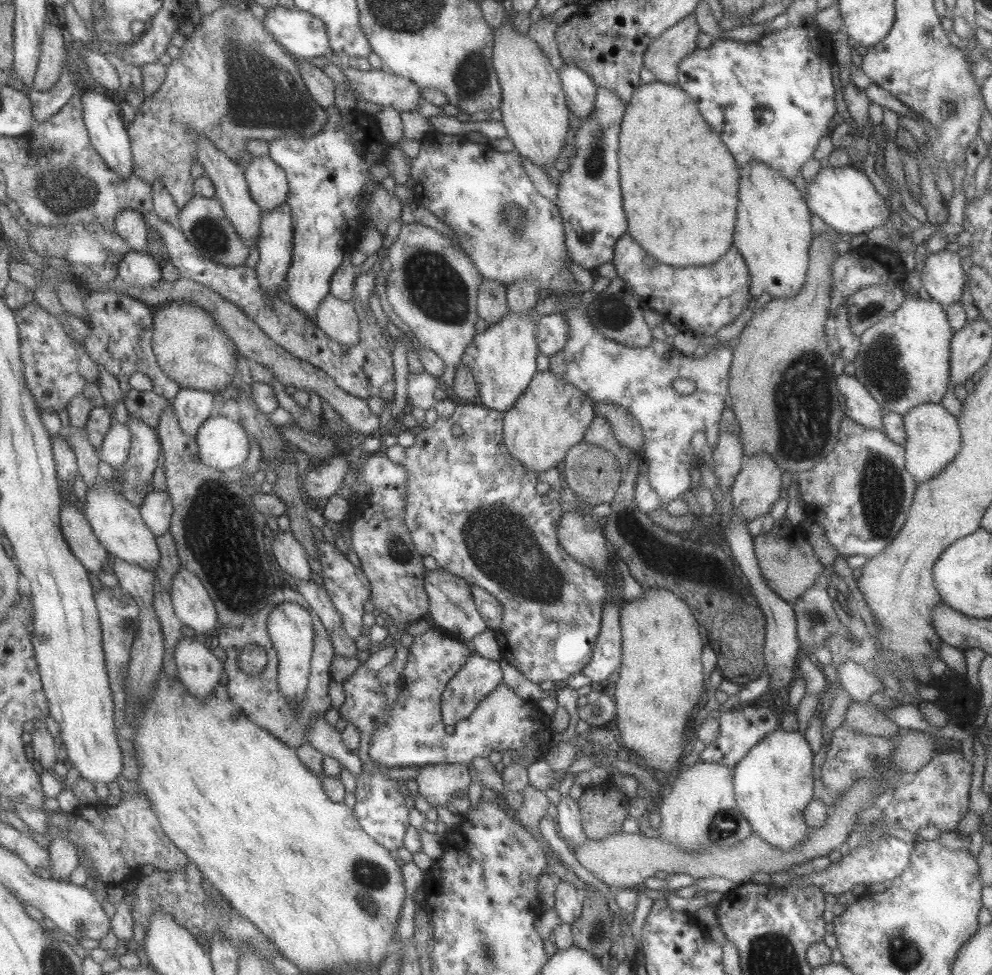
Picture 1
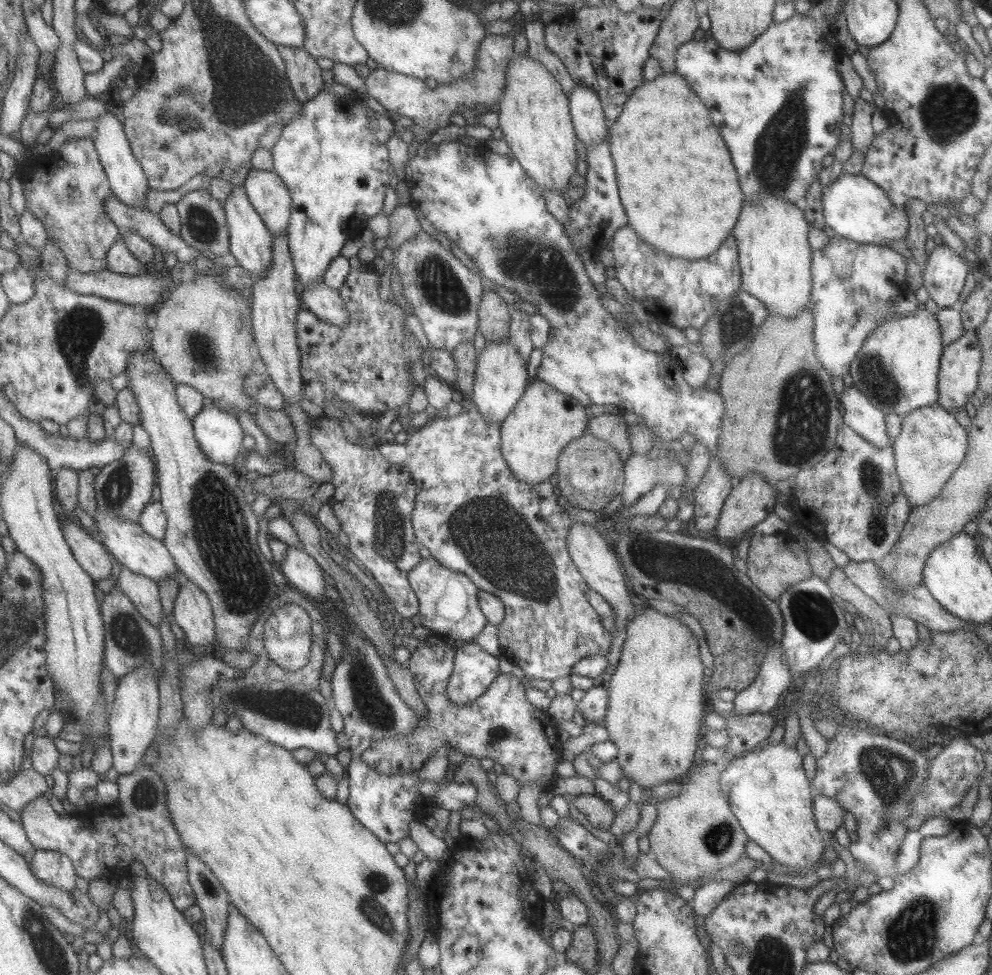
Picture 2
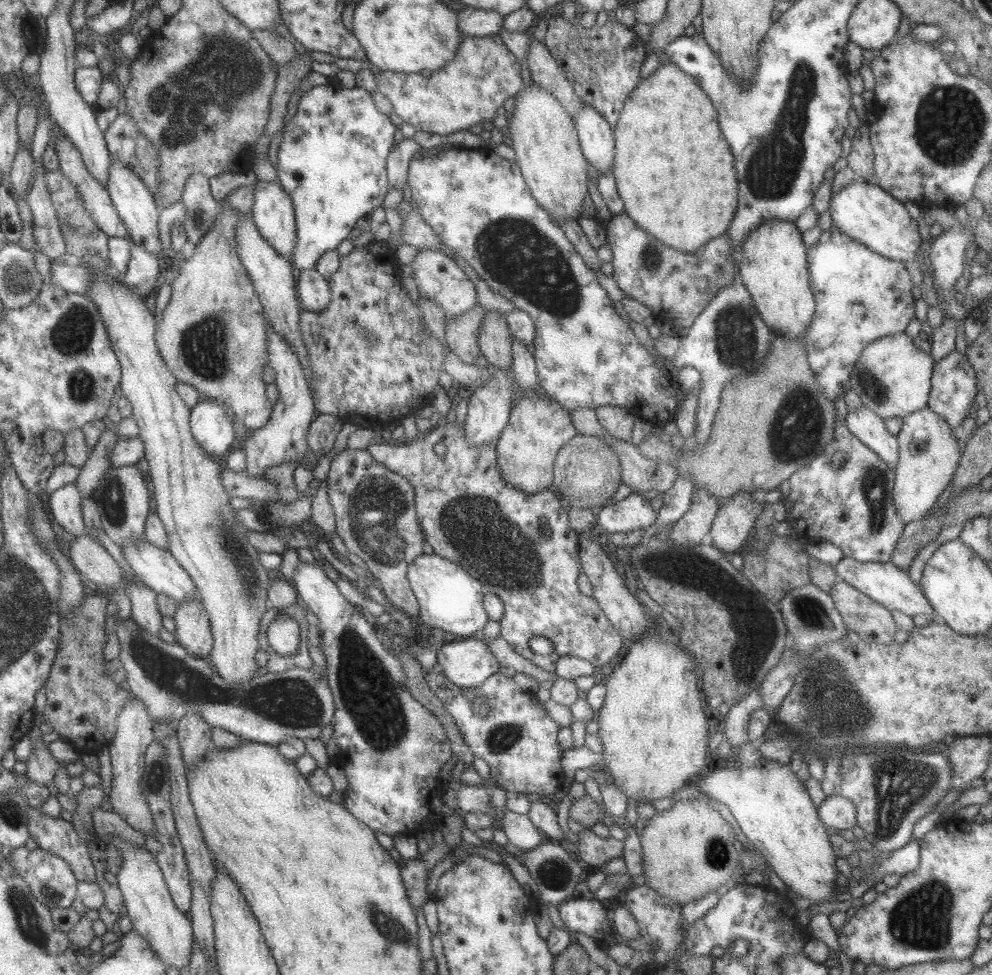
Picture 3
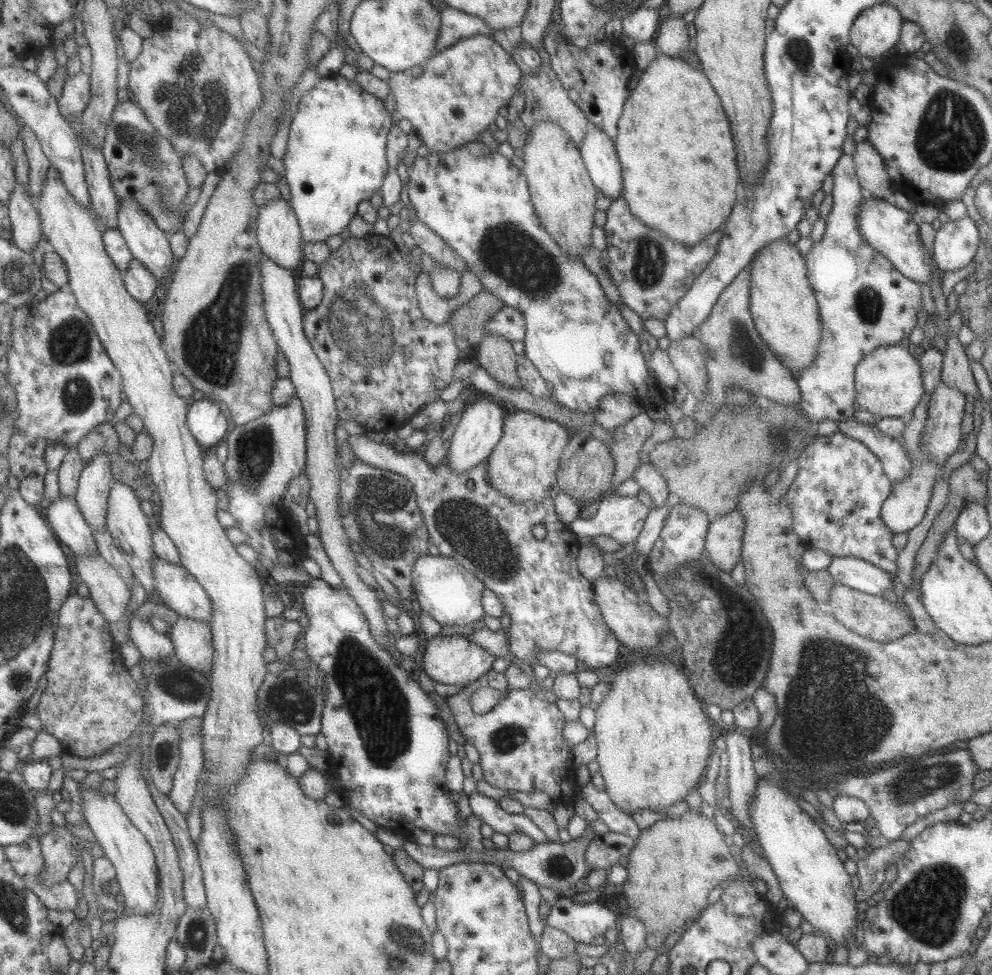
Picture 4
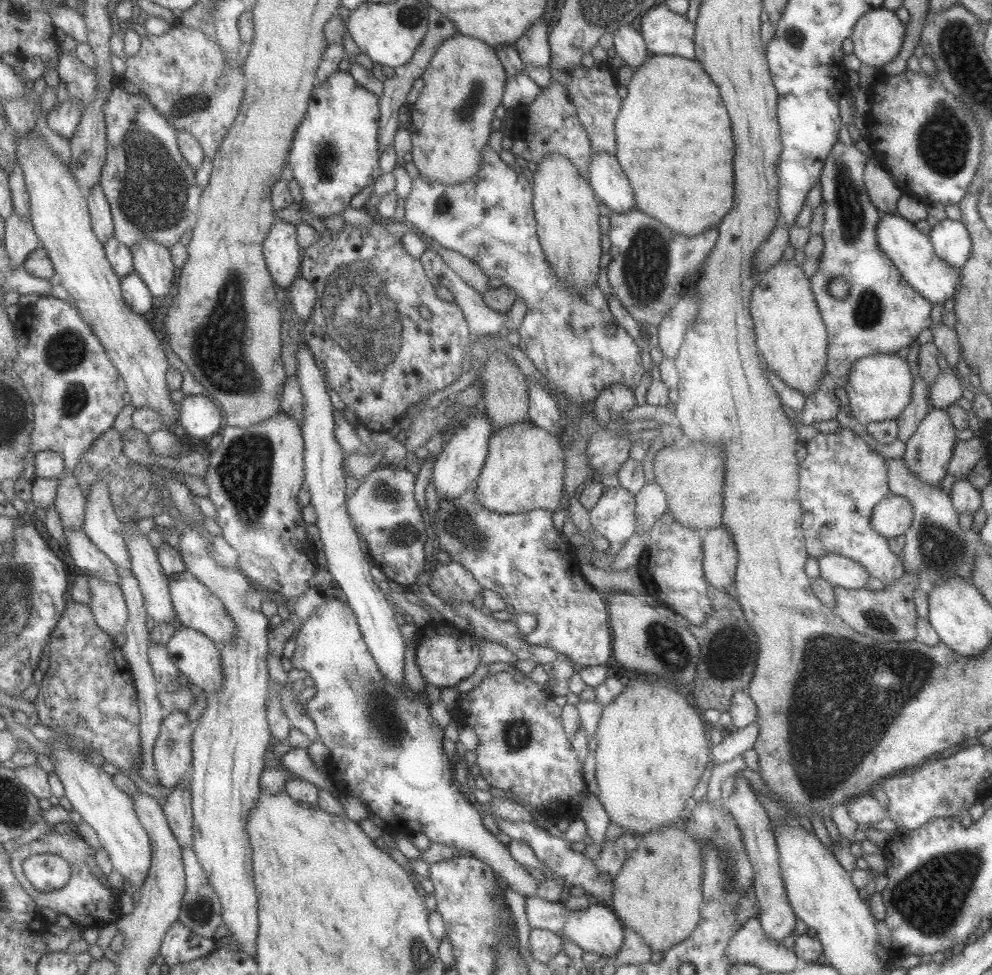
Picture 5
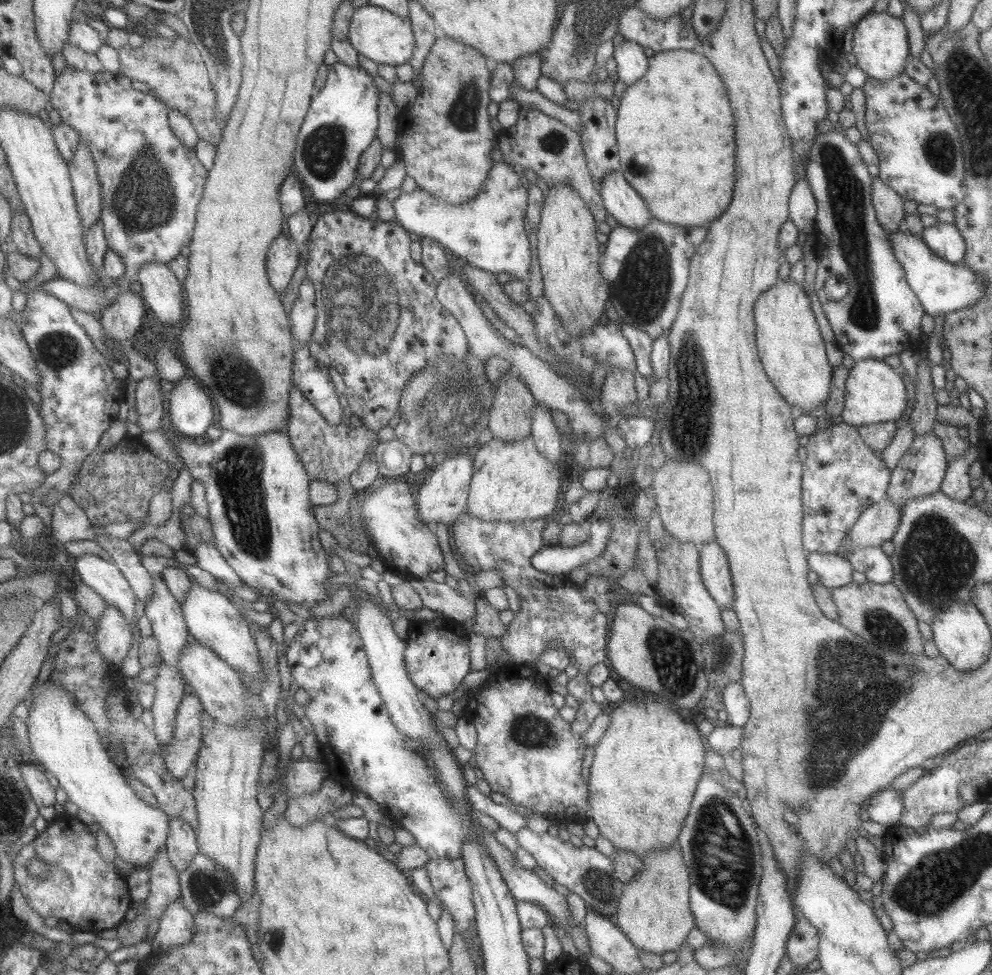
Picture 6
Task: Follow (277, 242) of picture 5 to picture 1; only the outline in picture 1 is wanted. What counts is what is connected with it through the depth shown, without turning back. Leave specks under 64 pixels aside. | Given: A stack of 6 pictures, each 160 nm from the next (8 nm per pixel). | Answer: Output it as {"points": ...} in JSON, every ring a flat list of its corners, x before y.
{"points":[[268,155,252,157,244,168,244,177,250,197,262,212,273,210,286,202,288,182,284,170]]}

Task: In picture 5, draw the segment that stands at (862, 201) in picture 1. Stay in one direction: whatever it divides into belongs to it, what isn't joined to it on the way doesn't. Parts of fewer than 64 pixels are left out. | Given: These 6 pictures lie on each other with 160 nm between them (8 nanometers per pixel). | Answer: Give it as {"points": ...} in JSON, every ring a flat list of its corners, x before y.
{"points":[[883,213,876,223,876,241,879,248,889,257,903,280,932,305,954,298,960,287,958,269,943,262,933,250,928,235,919,232,912,222,907,222,895,213]]}

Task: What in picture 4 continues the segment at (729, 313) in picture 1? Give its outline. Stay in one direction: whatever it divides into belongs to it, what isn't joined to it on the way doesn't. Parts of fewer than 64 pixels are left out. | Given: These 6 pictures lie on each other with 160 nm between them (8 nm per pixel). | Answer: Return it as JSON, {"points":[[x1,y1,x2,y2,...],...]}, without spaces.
{"points":[[623,197,610,202,602,229,606,238,604,256,608,256,606,271,616,284,622,304,639,315,642,322,649,318,665,320,673,305,681,298,695,277,707,266,717,250,720,229,710,232,694,245,672,241,660,230,644,225,631,214]]}

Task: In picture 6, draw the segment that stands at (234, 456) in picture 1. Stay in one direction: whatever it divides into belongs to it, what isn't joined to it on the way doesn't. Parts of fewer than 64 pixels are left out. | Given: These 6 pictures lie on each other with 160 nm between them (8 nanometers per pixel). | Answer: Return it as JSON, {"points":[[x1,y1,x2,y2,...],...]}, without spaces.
{"points":[[183,375,168,393,169,420,175,432,201,436,213,420,213,401,194,377]]}

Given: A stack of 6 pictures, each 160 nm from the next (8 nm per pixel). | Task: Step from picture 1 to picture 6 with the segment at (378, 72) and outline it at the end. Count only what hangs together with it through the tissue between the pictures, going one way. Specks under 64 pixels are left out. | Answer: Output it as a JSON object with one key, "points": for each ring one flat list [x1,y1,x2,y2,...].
{"points":[[438,33,422,63,421,88,410,104,411,108,407,110,413,132,399,132,405,147,403,151,399,149,398,158,403,161,405,174,413,178,417,189,425,190,447,204,463,204,473,198,481,190,494,163,491,153,496,133,491,130,486,111,486,106,490,102,488,80,491,71,485,66,485,59,474,48]]}

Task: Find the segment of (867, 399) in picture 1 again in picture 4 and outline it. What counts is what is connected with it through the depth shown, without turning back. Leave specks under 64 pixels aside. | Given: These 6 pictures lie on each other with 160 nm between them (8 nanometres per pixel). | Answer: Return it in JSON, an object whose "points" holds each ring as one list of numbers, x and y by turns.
{"points":[[854,418,836,421,837,432,862,442,879,460,883,473,892,485,909,475,910,460,899,439,889,438,876,429,876,425,858,423]]}

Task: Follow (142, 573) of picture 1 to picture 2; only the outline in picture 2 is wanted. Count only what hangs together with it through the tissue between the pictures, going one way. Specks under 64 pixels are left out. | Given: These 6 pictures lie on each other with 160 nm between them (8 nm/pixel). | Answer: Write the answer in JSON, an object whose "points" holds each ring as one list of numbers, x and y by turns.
{"points":[[121,567,117,586,129,598,139,615,156,628,160,626,164,616,162,615,160,594,156,582]]}

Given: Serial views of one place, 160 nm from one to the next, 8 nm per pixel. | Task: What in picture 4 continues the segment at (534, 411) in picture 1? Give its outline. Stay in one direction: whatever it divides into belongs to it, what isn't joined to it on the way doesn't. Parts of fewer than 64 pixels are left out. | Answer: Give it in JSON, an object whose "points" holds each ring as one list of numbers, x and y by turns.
{"points":[[499,402,507,411,501,436,485,461,488,483,514,502,539,502,544,498,553,498,560,491,555,473,568,441,569,430,554,420,525,410,514,410]]}

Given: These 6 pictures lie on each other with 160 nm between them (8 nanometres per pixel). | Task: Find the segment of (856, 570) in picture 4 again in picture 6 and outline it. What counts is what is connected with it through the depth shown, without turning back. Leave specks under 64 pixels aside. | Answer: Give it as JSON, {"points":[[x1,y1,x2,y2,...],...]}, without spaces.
{"points":[[807,552,806,561,808,570,812,570,819,578,819,583,825,588,833,588,852,582,851,563,837,554,821,554]]}

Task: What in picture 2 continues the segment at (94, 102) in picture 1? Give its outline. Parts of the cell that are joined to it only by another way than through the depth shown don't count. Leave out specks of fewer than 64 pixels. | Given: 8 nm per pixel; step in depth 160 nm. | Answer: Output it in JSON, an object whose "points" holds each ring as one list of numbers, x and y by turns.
{"points":[[108,112,105,116,98,118,96,131,92,137,96,142,107,176,110,178,114,196,129,208,146,208,146,194,149,189,149,182,146,179,146,173,142,169,142,165,134,157,134,153,130,149,130,142,127,142,126,134,123,134,123,126,125,124,121,124,115,114]]}

